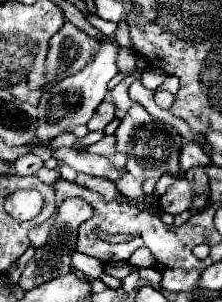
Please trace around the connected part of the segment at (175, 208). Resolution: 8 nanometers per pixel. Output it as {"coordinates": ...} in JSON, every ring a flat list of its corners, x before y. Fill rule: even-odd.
{"coordinates":[[180,179,178,183,174,183,162,197,160,197,160,207,164,209,164,213,170,215,178,215,182,211,188,211,196,199,196,191,192,189,192,181,188,179]]}

